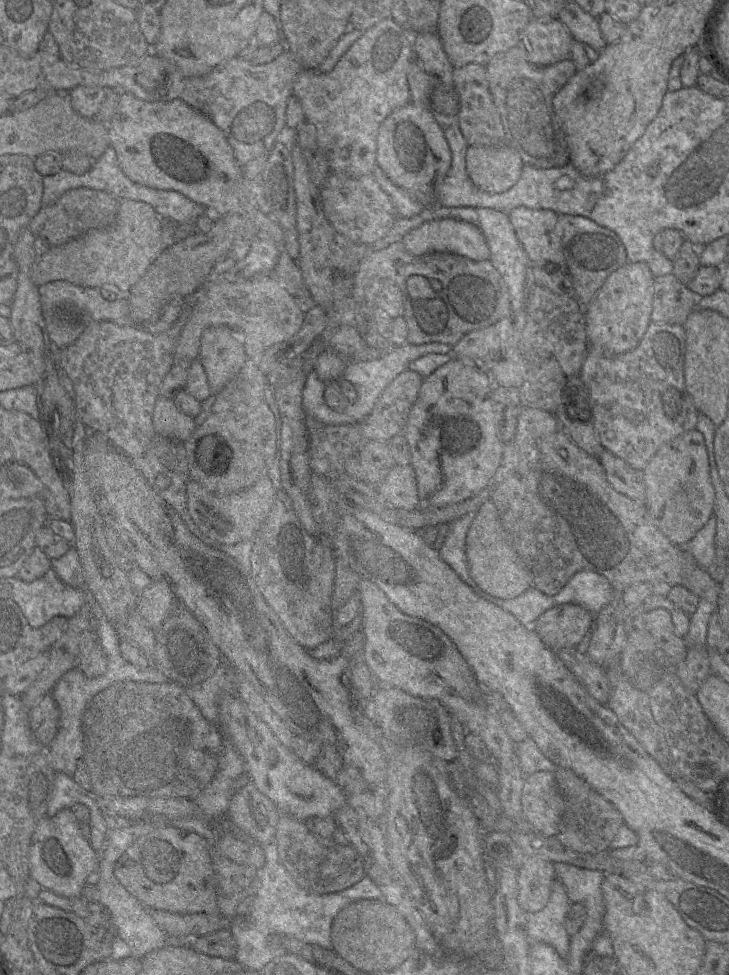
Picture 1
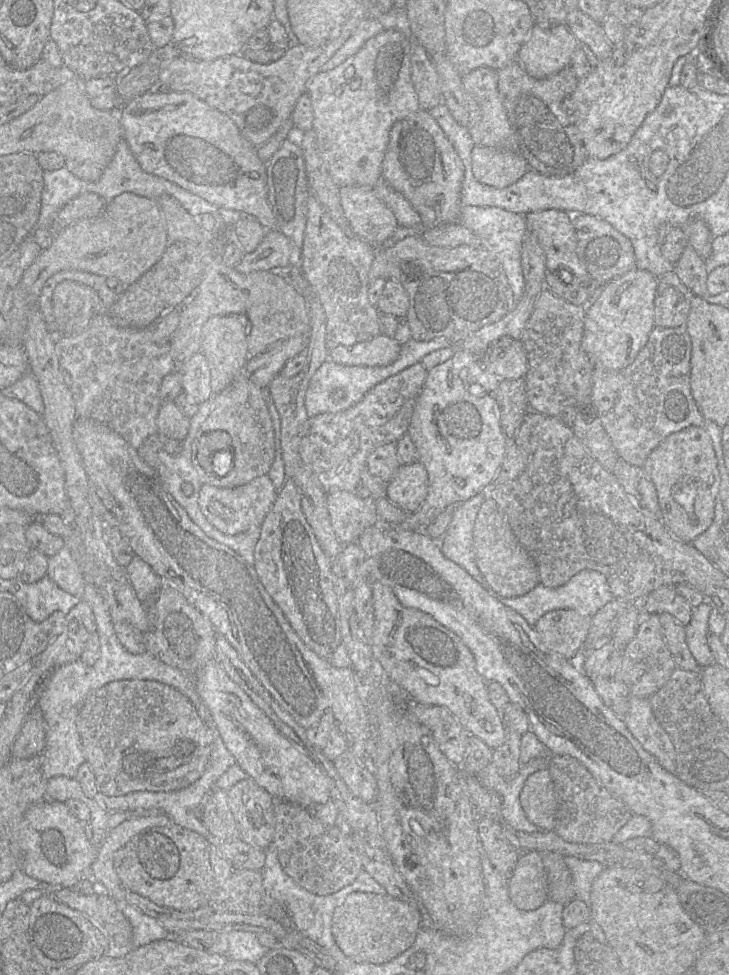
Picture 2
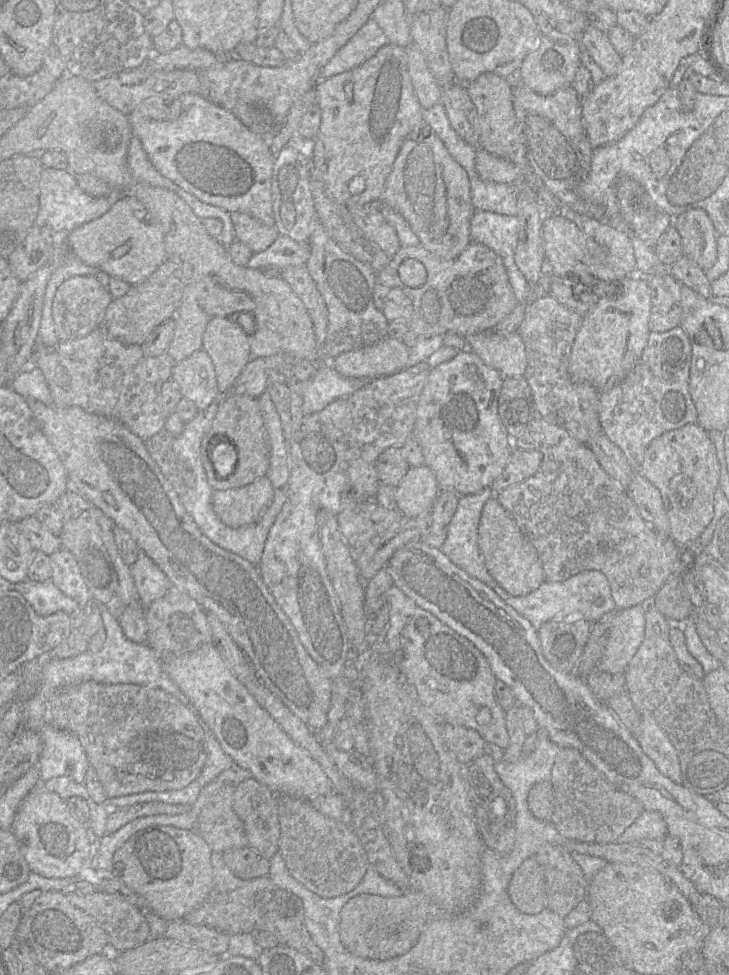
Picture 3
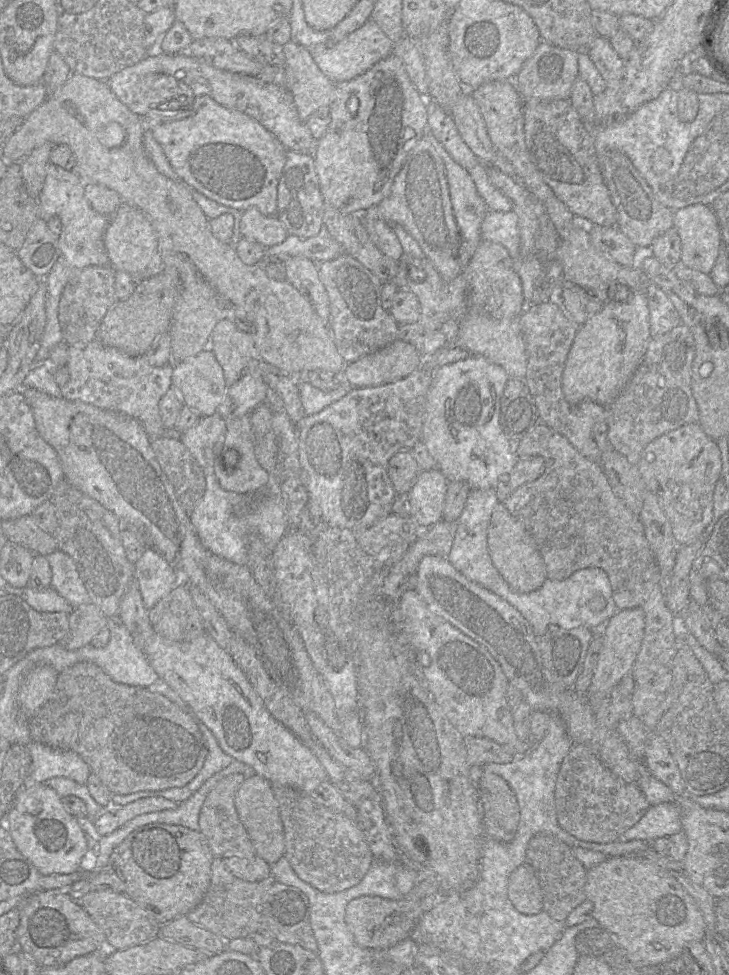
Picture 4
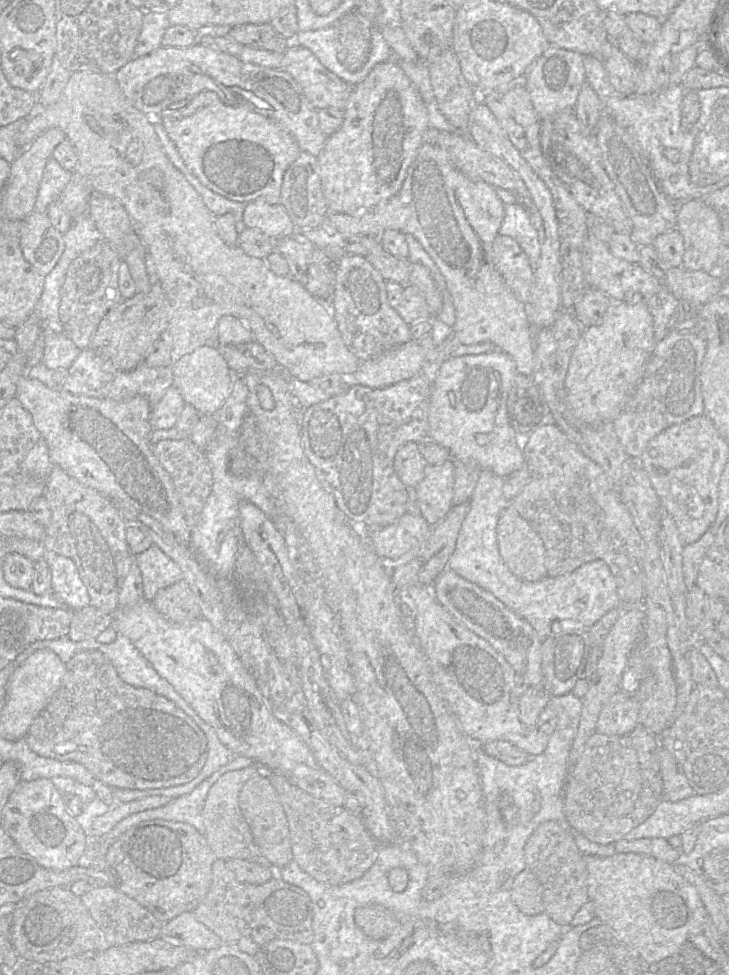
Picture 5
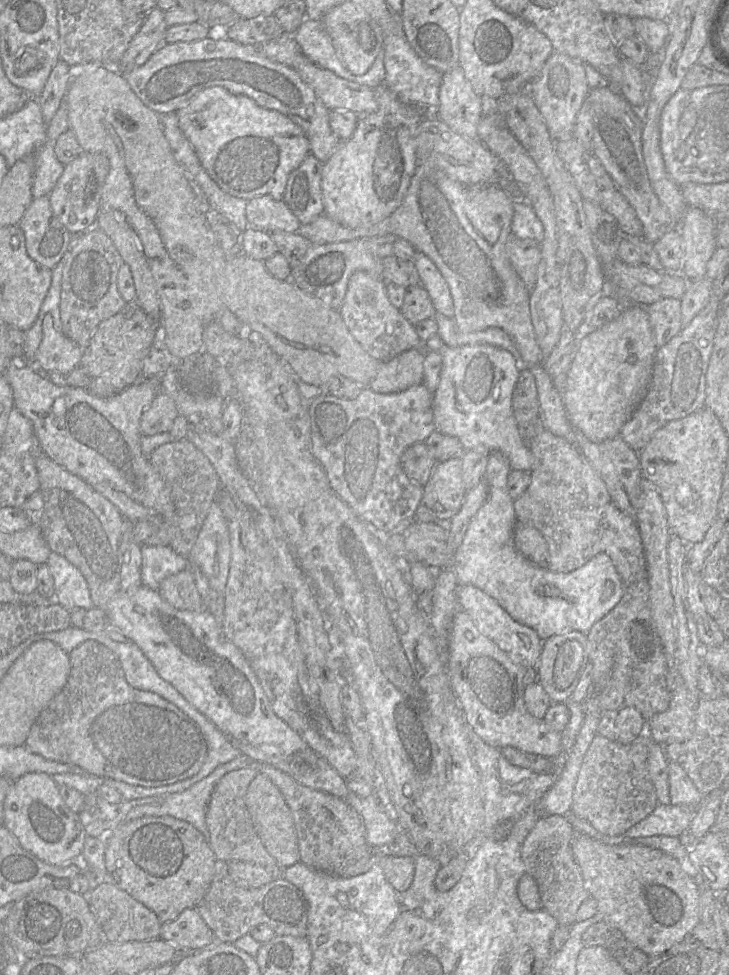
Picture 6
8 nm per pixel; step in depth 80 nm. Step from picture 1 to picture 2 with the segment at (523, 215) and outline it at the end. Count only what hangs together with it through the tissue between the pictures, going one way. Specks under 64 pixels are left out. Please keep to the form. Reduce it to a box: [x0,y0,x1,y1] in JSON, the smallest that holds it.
[524,210,603,297]

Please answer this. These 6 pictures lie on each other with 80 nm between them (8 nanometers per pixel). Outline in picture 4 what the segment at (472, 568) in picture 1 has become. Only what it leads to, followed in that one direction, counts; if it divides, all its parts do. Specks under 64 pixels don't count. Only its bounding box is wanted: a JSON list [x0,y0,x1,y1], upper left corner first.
[487,501,548,593]

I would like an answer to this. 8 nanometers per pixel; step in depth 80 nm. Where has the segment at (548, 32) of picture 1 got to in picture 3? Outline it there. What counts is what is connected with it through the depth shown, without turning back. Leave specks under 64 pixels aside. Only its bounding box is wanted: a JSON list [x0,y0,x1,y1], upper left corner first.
[504,36,580,95]

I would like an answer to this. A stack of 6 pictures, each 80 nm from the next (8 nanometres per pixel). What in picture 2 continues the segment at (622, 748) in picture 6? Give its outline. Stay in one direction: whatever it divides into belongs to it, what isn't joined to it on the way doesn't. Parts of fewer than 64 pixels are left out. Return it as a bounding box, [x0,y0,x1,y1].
[548,755,633,844]

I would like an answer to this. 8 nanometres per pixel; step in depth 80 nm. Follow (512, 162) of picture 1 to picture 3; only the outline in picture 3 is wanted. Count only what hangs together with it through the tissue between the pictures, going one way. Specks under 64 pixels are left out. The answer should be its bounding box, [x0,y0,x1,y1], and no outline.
[475,147,522,184]

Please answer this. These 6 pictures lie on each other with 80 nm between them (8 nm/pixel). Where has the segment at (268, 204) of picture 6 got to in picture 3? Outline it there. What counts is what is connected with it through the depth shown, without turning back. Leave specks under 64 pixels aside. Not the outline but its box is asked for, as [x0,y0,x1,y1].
[234,213,280,254]

